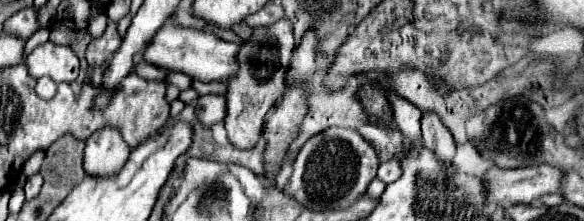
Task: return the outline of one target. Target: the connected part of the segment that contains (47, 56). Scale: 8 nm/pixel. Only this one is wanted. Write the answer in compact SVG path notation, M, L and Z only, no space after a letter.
M46 41L38 45L26 59L28 73L38 79L42 75L52 77L56 83L72 83L80 73L80 59L66 45Z

